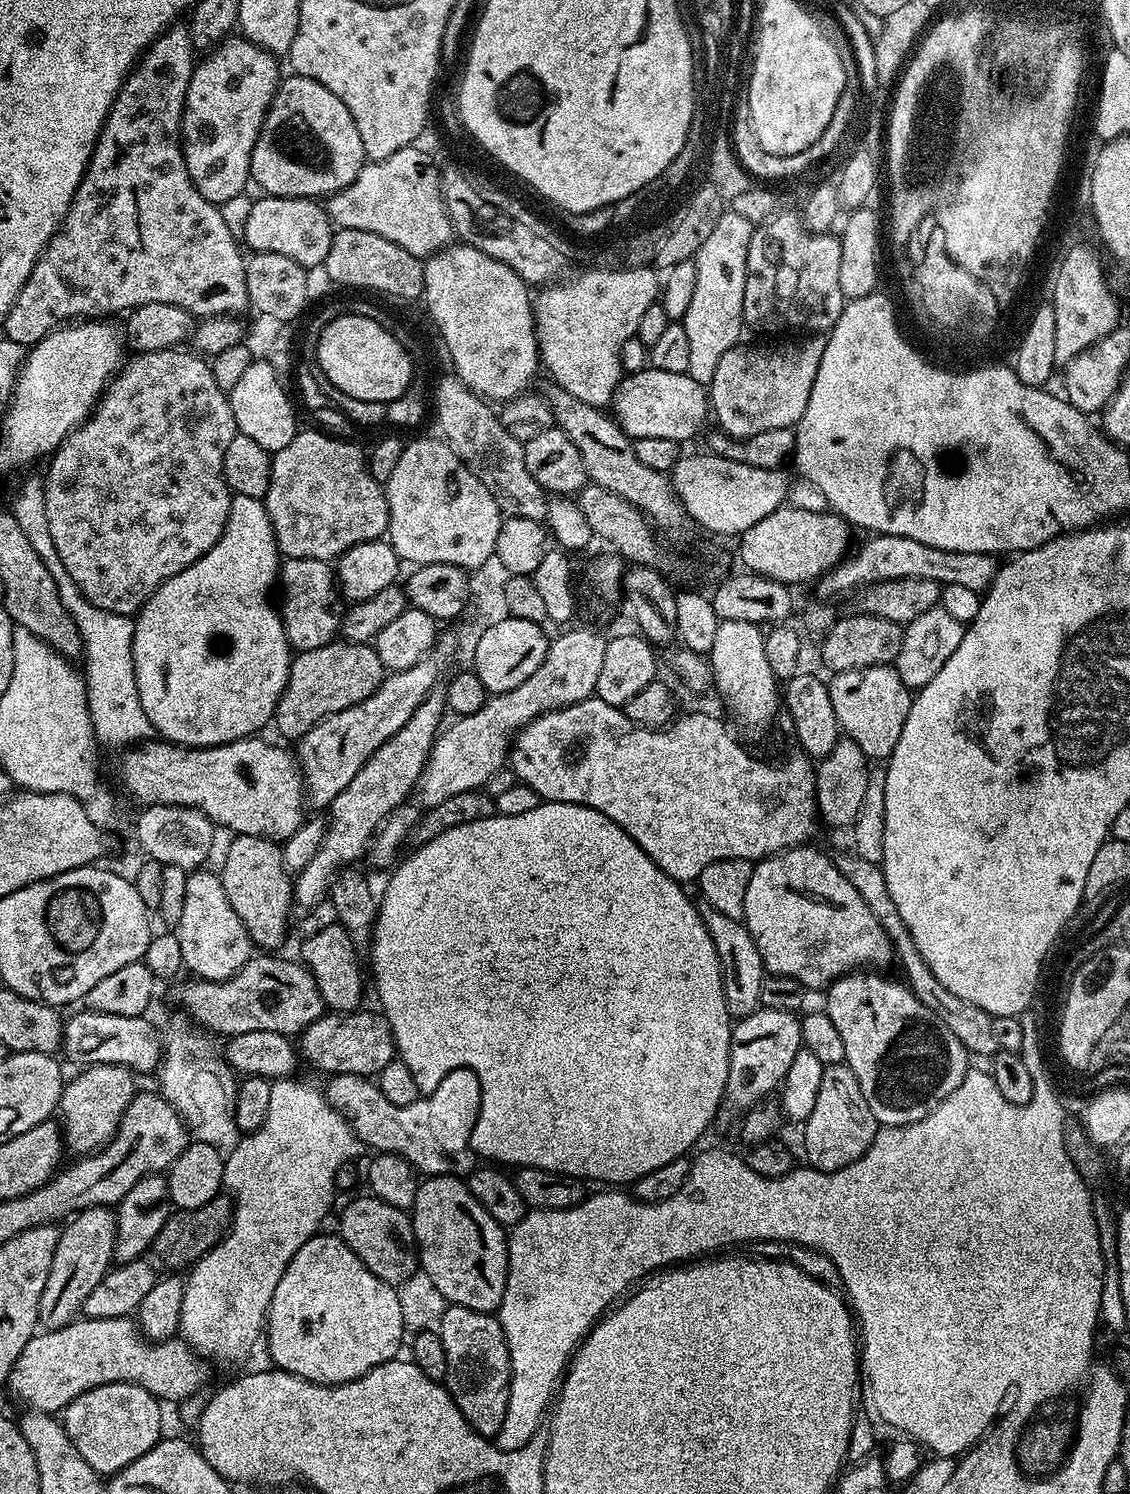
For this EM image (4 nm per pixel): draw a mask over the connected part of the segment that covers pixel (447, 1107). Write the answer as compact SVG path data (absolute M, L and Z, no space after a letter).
M459 1068L458 1070L451 1071L450 1074L446 1074L442 1078L441 1082L438 1082L438 1089L434 1090L432 1093L421 1096L414 1102L410 1103L408 1106L395 1106L392 1102L387 1101L386 1096L382 1094L379 1085L372 1081L369 1077L358 1076L358 1075L342 1075L337 1073L333 1075L329 1080L331 1080L328 1086L324 1088L325 1096L328 1100L328 1104L331 1105L336 1111L342 1112L344 1119L347 1121L348 1125L351 1127L352 1132L357 1138L359 1138L361 1145L364 1145L367 1149L372 1148L371 1151L374 1152L388 1152L394 1153L396 1156L406 1158L419 1173L423 1175L447 1175L451 1173L454 1168L454 1156L459 1155L461 1152L468 1148L468 1142L470 1134L473 1132L473 1128L477 1121L481 1117L481 1102L483 1100L483 1088L481 1086L481 1080L478 1078L474 1070L469 1068Z

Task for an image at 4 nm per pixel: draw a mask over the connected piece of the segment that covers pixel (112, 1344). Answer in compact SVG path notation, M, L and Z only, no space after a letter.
M119 1316L117 1320L77 1318L61 1328L37 1331L30 1342L26 1342L22 1354L18 1354L18 1362L14 1362L10 1370L6 1391L14 1399L21 1400L25 1409L49 1414L63 1413L65 1406L86 1390L107 1384L137 1384L161 1402L183 1402L195 1397L196 1391L207 1382L207 1366L209 1367L183 1338L153 1342L140 1331L135 1319L126 1316Z

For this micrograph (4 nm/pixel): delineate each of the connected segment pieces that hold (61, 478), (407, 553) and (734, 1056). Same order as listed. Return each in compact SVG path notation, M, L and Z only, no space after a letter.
M163 348L133 355L104 389L104 394L93 408L92 415L60 443L60 447L51 453L47 461L48 472L46 471L44 476L46 519L50 521L50 538L54 538L58 558L66 574L74 578L78 590L82 590L84 597L94 602L94 606L110 610L114 614L132 616L139 613L159 584L174 578L174 574L186 570L186 566L193 564L202 554L209 552L216 545L229 518L232 491L225 481L224 460L230 440L238 434L233 410L227 393L221 390L214 379L211 365L203 357L191 351L190 353L182 351L184 350L180 348Z
M409 439L394 474L384 484L388 499L386 539L401 561L409 560L409 565L453 564L475 570L496 554L502 513L490 490L478 482L449 444L435 439Z
M759 1007L749 1016L739 1017L732 1026L730 1066L723 1103L727 1107L729 1104L737 1114L765 1103L771 1097L768 1095L772 1091L773 1095L783 1085L790 1062L794 1062L794 1054L798 1054L801 1046L797 1013Z

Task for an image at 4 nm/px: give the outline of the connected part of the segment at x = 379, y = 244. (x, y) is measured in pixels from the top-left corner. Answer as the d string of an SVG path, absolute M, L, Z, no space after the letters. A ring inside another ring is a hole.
M339 229L332 237L330 254L326 254L322 272L336 284L349 284L352 288L381 288L404 300L419 301L424 295L421 257L410 254L410 250L402 250L402 246L390 242L390 238L382 238L382 234L370 234L370 230Z

